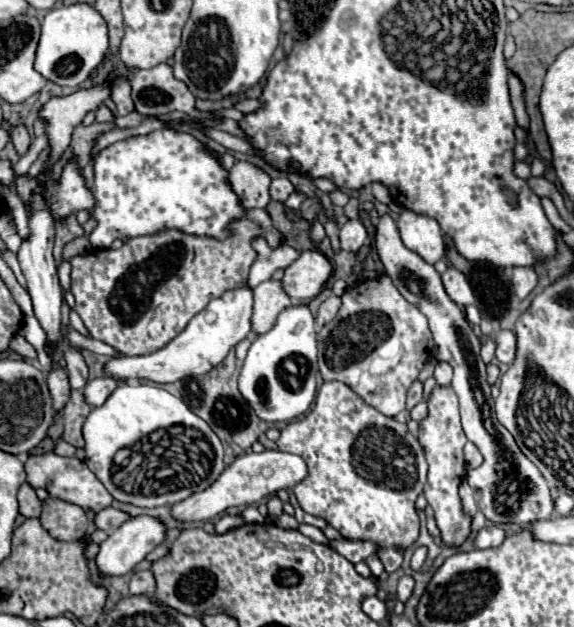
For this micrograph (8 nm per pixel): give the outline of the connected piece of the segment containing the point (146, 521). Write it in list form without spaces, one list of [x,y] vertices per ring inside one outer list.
[[[137,516],[137,518],[129,518],[127,522],[123,522],[103,544],[101,550],[95,558],[97,570],[101,576],[125,576],[129,574],[141,560],[145,560],[145,556],[159,546],[165,540],[165,528],[159,520],[151,518],[151,516]]]

